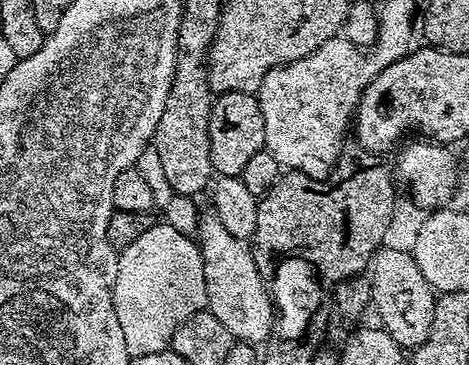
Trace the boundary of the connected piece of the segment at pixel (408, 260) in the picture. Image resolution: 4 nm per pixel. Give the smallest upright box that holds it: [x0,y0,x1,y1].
[369,246,437,348]

